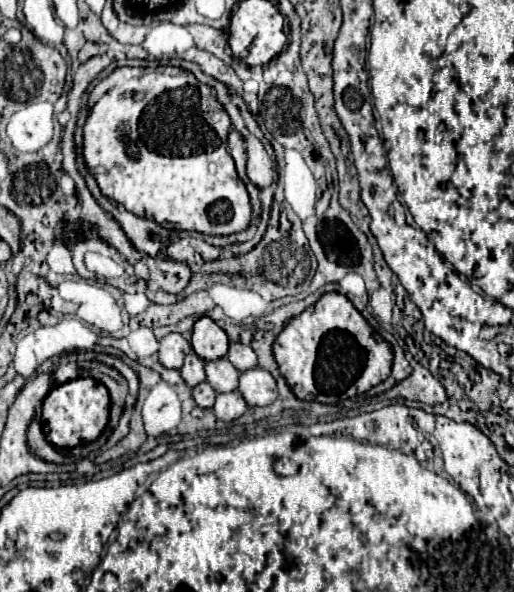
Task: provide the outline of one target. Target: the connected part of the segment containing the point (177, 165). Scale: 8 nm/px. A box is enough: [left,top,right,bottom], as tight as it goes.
[84,65,252,235]

